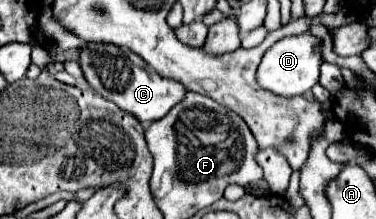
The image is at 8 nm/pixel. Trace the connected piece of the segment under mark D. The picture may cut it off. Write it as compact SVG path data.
M310 33L290 35L290 37L284 37L284 39L276 41L264 53L264 57L262 57L260 65L258 65L258 71L256 71L256 79L258 79L260 87L266 87L274 95L290 99L290 97L304 95L306 91L310 91L310 87L318 81L320 65L322 65L320 41L316 37L312 37Z

